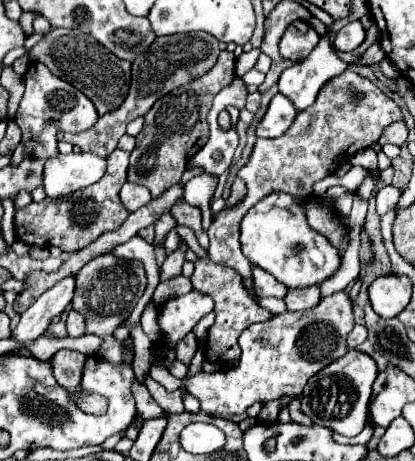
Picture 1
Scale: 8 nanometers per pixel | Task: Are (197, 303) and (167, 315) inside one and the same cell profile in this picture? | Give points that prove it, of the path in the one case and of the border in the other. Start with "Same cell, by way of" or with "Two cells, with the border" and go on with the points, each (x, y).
Same cell, by way of (171, 316)

